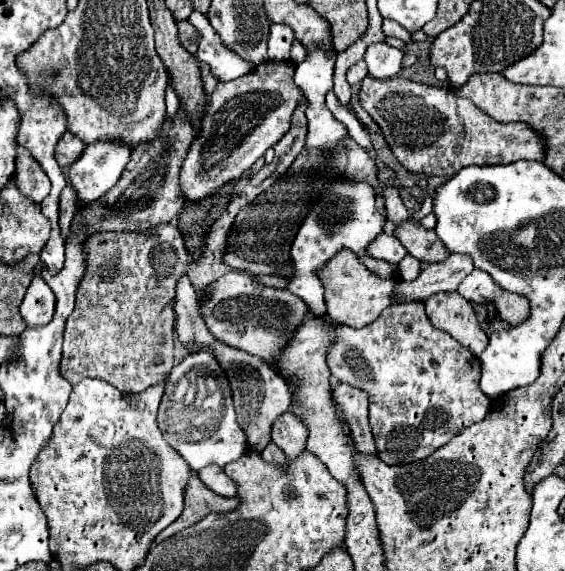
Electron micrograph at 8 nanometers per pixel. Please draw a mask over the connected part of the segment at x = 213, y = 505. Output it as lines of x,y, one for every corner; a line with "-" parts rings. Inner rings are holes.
190,470
190,480
188,480
186,492
184,492
184,510
176,522
172,522
164,532
158,534
154,544
196,524
198,520
202,520
210,512
220,512
220,514
224,512
226,514
226,512
232,512
234,508
238,508
238,504
240,502
236,498
222,498
216,492
210,492
210,488
206,488
202,484
202,480
198,480
198,472

